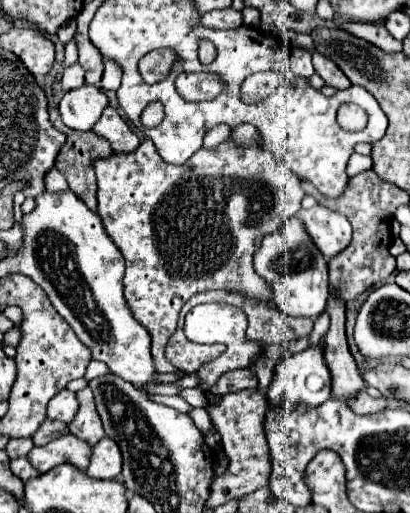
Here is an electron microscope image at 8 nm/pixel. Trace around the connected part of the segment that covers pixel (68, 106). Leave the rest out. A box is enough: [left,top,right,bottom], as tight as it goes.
[60,84,106,130]

